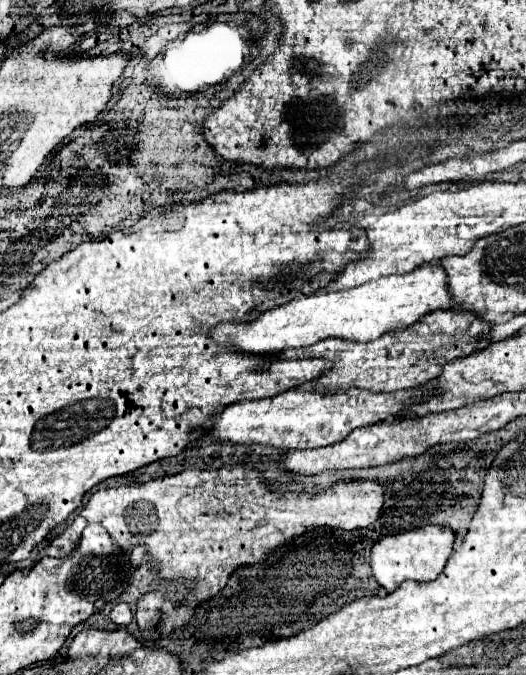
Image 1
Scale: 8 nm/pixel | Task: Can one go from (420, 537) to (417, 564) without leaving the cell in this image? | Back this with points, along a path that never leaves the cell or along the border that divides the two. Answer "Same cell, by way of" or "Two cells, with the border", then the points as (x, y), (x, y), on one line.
Same cell, by way of (425, 552)

